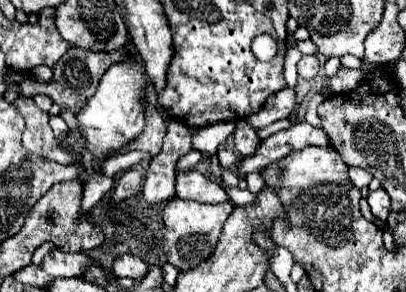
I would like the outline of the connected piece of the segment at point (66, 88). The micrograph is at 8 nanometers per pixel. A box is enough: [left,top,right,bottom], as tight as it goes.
[20,47,122,113]

